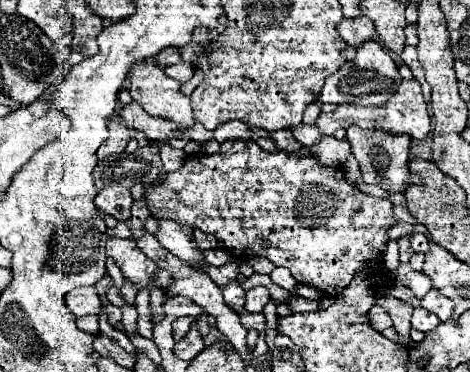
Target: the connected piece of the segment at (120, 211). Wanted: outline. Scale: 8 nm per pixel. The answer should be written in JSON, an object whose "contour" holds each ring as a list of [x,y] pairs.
{"contour":[[[109,186],[95,196],[95,206],[105,214],[115,216],[117,220],[129,220],[131,204],[133,204],[131,192],[125,186]]]}

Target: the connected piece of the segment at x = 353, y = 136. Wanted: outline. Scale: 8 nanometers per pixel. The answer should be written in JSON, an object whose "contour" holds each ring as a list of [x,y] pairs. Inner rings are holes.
{"contour":[[[351,126],[347,130],[347,140],[351,144],[351,152],[357,158],[361,174],[363,174],[363,180],[367,184],[381,186],[383,190],[395,194],[395,192],[403,192],[407,184],[419,184],[421,182],[421,178],[415,176],[407,168],[407,162],[409,162],[409,144],[411,144],[409,136],[405,136],[405,134],[389,134],[389,132],[379,130],[379,128],[363,130],[359,126]]]}

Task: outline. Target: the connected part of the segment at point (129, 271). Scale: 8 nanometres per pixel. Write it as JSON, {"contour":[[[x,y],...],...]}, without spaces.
{"contour":[[[111,236],[107,240],[107,256],[115,260],[115,264],[123,270],[123,276],[129,278],[139,290],[147,288],[149,280],[155,278],[155,282],[161,288],[167,288],[171,284],[171,278],[165,270],[159,270],[153,260],[149,260],[139,248],[133,238],[123,240]]]}

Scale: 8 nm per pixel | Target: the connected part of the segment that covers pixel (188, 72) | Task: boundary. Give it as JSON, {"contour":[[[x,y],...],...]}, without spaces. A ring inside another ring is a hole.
{"contour":[[[179,62],[179,64],[173,64],[173,66],[167,66],[165,68],[165,74],[175,78],[177,82],[187,82],[191,76],[193,76],[193,66],[187,64],[187,62]]]}

